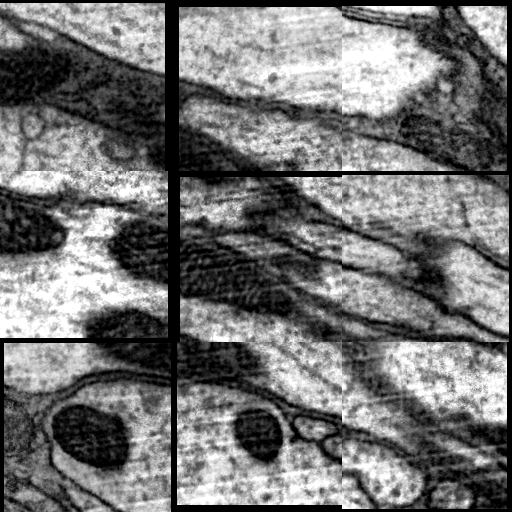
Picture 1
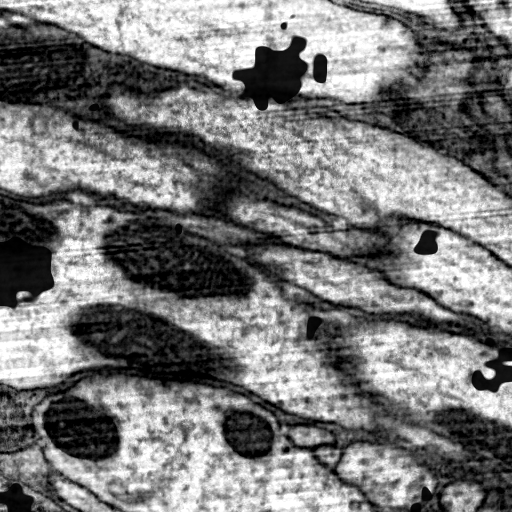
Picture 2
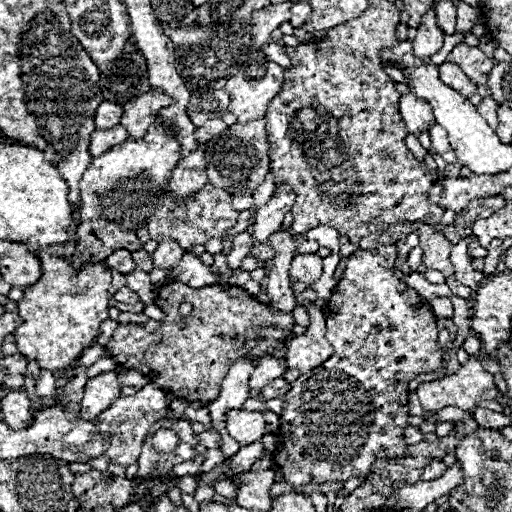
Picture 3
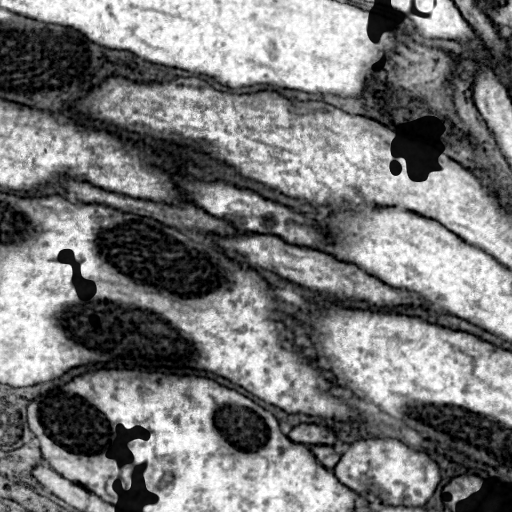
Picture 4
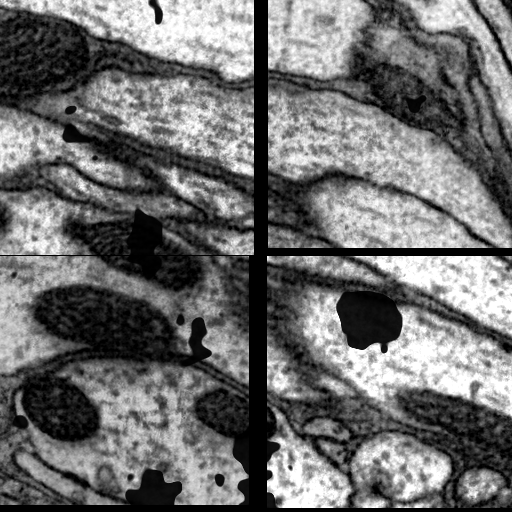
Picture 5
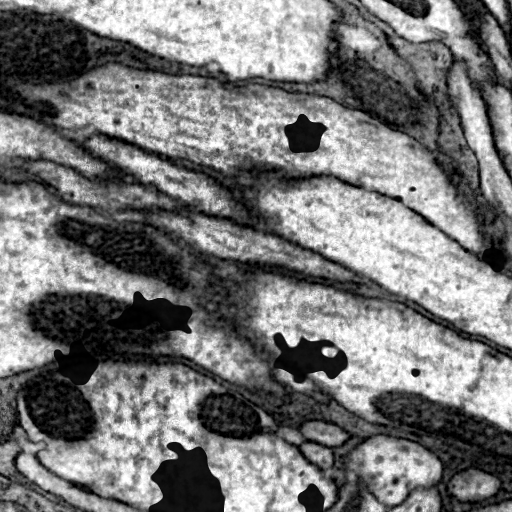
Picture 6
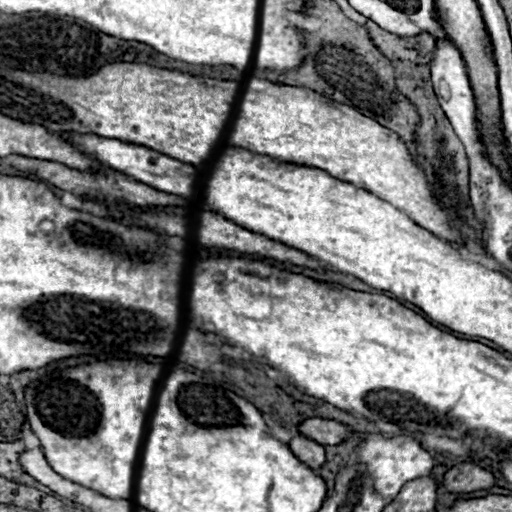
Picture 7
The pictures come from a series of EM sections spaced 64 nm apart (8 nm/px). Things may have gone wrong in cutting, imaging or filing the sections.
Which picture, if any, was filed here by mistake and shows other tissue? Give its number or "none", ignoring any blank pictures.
3

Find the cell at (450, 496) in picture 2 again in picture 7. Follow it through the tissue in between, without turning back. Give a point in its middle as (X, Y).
(466, 477)

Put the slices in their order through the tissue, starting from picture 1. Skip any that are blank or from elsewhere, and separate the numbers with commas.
1, 2, 4, 5, 6, 7

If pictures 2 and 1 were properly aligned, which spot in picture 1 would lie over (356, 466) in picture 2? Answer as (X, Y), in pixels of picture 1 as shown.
(351, 462)

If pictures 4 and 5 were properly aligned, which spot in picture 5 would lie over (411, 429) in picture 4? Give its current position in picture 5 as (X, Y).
(421, 425)

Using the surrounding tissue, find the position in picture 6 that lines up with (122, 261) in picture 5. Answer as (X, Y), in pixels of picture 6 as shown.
(130, 269)

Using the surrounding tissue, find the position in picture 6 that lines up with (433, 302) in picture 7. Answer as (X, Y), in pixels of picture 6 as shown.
(439, 304)

